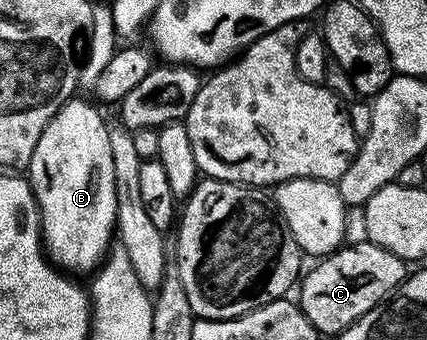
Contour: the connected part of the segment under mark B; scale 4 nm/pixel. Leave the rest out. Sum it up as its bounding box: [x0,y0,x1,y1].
[26,99,118,275]

